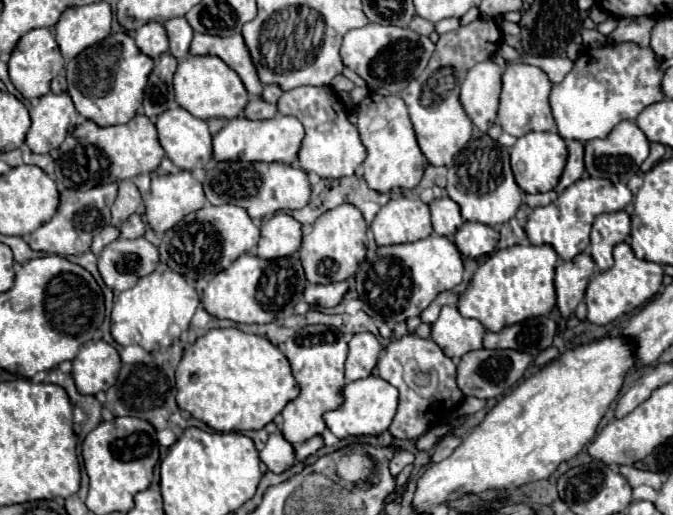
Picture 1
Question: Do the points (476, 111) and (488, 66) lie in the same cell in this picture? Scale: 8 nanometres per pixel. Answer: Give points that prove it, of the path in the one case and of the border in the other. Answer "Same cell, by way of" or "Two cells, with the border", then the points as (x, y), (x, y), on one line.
Same cell, by way of (481, 89)

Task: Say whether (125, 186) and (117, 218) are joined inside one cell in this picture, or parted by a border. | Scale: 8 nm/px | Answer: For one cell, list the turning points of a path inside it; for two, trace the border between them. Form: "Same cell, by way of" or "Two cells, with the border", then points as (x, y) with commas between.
Same cell, by way of (123, 202)

